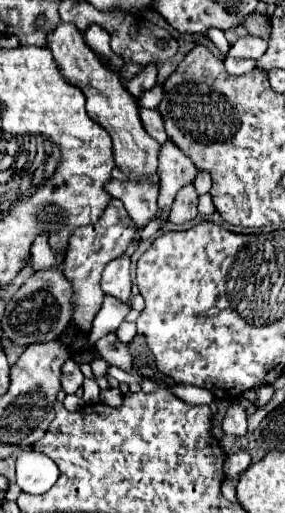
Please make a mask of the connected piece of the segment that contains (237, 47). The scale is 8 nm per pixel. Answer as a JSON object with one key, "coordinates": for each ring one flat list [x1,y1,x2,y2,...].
{"coordinates":[[244,35,240,37,234,45,230,45,228,55,232,57,250,57,250,59,260,59,266,53,268,41,258,37,258,35]]}

